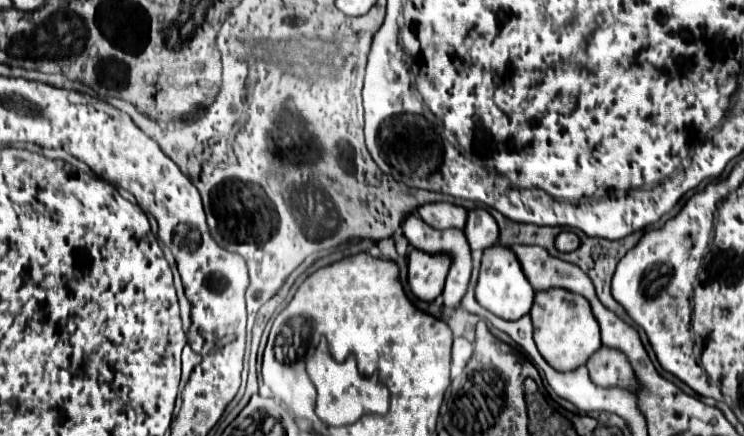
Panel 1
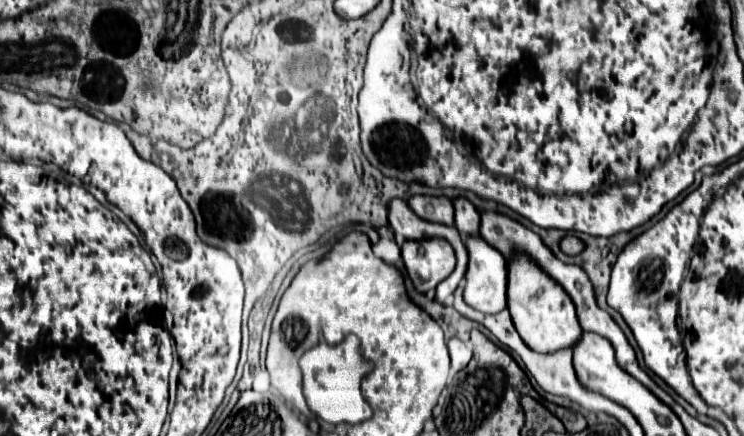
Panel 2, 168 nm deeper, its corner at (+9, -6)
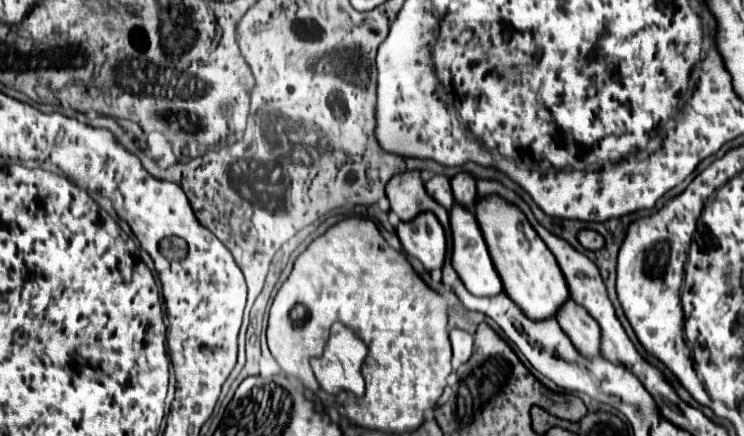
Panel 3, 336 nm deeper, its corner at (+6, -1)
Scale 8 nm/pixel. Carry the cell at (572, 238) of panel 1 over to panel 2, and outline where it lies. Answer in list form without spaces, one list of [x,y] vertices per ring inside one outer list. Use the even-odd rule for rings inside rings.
[[[566,235],[562,241],[560,241],[560,249],[566,253],[566,255],[578,255],[582,251],[582,241],[574,235]]]

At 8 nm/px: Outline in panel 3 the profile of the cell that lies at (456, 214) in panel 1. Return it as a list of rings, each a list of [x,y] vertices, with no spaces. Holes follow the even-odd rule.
[[[437,174],[433,176],[427,184],[425,184],[427,192],[447,210],[451,210],[451,206],[455,204],[455,198],[451,194],[451,184],[449,184],[449,178],[443,176],[443,174]]]

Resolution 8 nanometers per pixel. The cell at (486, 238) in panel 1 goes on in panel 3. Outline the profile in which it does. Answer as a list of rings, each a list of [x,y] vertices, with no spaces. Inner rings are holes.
[[[459,172],[451,178],[451,188],[453,188],[453,196],[455,202],[463,204],[463,206],[473,206],[475,198],[477,198],[477,188],[475,188],[475,178],[467,172]]]

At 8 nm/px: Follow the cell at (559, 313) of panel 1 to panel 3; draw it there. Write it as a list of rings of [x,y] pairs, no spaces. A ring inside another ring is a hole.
[[[491,194],[491,196],[477,198],[475,218],[487,242],[487,250],[491,254],[493,266],[501,276],[503,288],[509,294],[509,298],[517,302],[517,306],[521,306],[521,310],[525,310],[525,314],[529,314],[529,318],[533,320],[555,316],[557,308],[569,298],[565,278],[551,250],[535,234],[525,214],[505,198]]]

